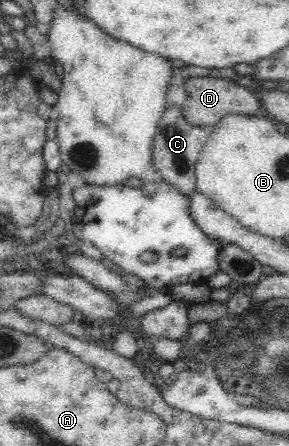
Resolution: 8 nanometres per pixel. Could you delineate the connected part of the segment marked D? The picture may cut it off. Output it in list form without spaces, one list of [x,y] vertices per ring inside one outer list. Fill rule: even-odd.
[[[208,76],[191,77],[184,81],[186,98],[182,106],[187,123],[202,128],[213,127],[222,117],[229,114],[241,114],[246,116],[259,115],[261,109],[257,96],[246,87],[243,87],[234,80],[224,78],[212,78]]]

